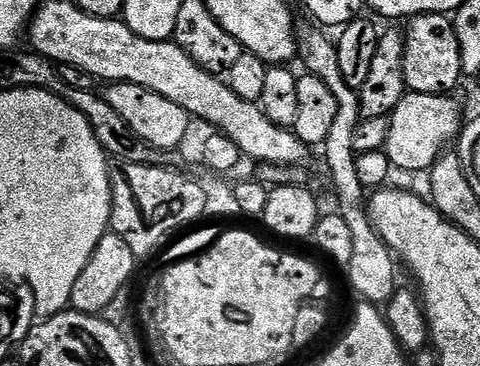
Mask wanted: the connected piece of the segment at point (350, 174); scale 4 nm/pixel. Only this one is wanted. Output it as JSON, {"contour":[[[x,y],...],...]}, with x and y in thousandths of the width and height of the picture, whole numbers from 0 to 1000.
{"contour":[[[625,71],[619,85],[619,150],[631,158],[629,191],[642,205],[669,210],[677,232],[694,251],[694,268],[702,273],[702,322],[694,328],[694,344],[685,374],[673,391],[669,421],[681,432],[681,467],[690,475],[690,500],[706,530],[706,566],[702,582],[727,615],[735,637],[735,705],[719,721],[723,762],[731,770],[735,792],[748,803],[746,814],[758,828],[804,833],[806,825],[833,792],[831,740],[833,721],[827,716],[823,689],[802,669],[802,658],[785,637],[773,590],[765,585],[763,563],[769,552],[769,533],[752,505],[744,484],[744,421],[735,402],[735,374],[744,363],[750,336],[748,311],[748,254],[746,246],[727,238],[719,221],[717,202],[708,191],[704,164],[704,134],[700,109],[688,107],[679,82],[663,71]]]}

